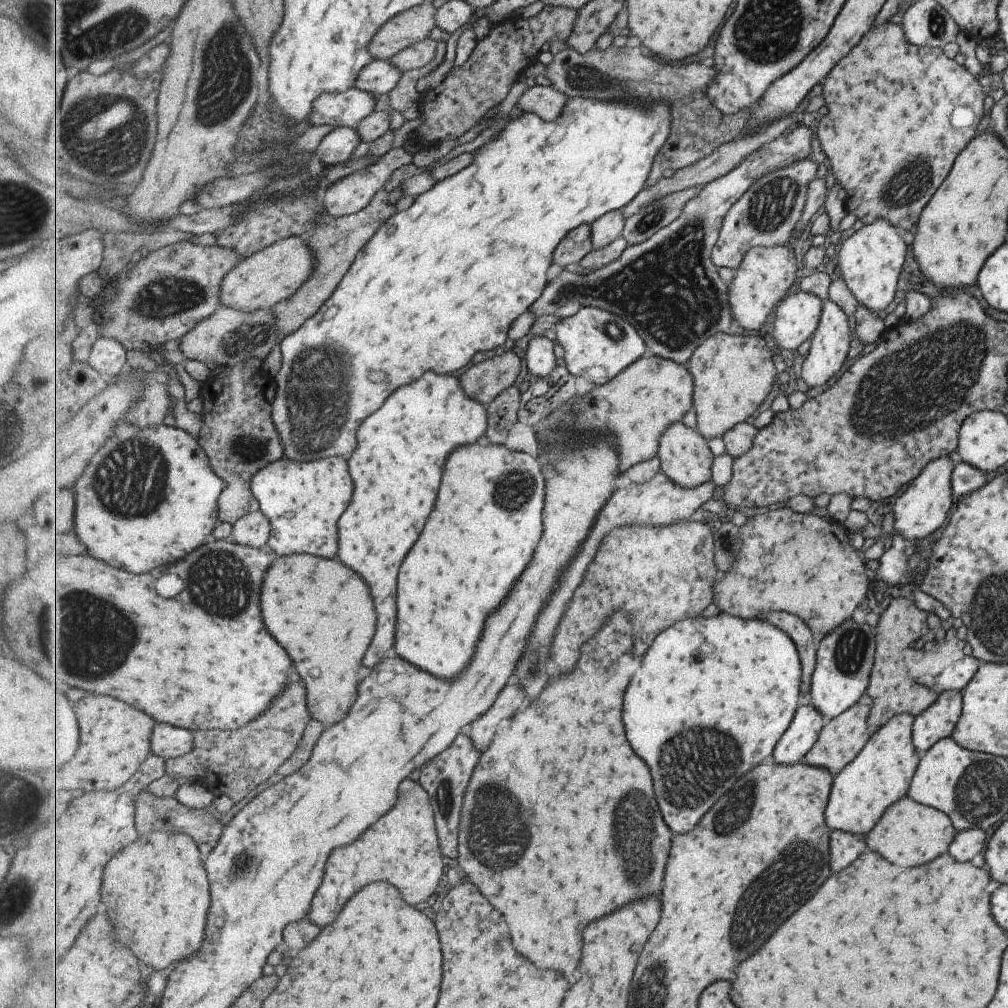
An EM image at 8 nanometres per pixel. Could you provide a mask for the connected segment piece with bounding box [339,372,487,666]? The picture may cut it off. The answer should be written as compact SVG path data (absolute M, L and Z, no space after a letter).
M427 372L417 382L403 386L395 394L387 398L387 402L371 414L359 430L359 446L349 460L349 468L353 470L353 480L357 482L357 490L353 494L353 502L349 510L345 510L345 518L341 518L341 550L339 558L365 574L369 586L373 586L373 598L377 598L377 638L373 640L373 650L369 650L369 658L365 658L365 666L375 666L385 658L385 654L395 646L395 632L397 632L397 576L399 568L419 540L423 526L429 514L435 508L443 466L459 446L475 444L477 440L487 434L486 406L477 400L469 398L459 382L459 378L451 374L437 374Z

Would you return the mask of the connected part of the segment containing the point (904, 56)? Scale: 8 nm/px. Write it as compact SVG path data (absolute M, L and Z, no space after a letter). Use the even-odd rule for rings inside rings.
M887 21L883 22L883 24L877 24L877 26L873 23L869 30L865 32L864 36L861 37L859 44L857 44L855 48L851 48L851 50L831 68L830 74L827 74L827 76L823 78L819 87L820 95L827 107L827 113L823 118L820 118L818 122L817 138L820 148L823 154L825 154L825 163L828 170L831 170L831 174L833 174L834 178L839 182L840 188L845 190L843 203L846 214L850 214L857 220L861 220L863 224L873 222L875 218L885 218L891 226L895 226L901 233L910 230L913 225L917 224L919 213L923 210L925 204L927 204L927 200L931 198L931 194L937 190L937 186L939 186L939 184L943 182L943 178L947 176L947 172L949 172L949 168L951 168L955 156L957 156L957 154L963 150L963 146L967 146L967 142L977 134L977 123L981 120L981 116L983 116L984 97L977 76L972 75L966 68L961 68L961 65L955 63L953 59L947 58L940 47L929 48L909 44L903 34L901 26ZM911 76L913 76L915 82L917 82L917 80L925 80L925 78L927 78L929 82L941 80L941 84L951 86L953 90L957 90L957 100L953 100L953 104L949 106L949 110L947 110L949 116L947 116L947 118L925 118L929 104L927 104L927 100L925 100L923 96L919 98L919 104L921 104L923 110L911 110Z

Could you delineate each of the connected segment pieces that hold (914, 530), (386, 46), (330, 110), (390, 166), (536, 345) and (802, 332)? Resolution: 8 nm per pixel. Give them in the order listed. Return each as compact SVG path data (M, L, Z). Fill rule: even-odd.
M943 454L939 458L929 460L919 474L909 482L903 494L899 494L893 506L893 535L901 536L908 545L909 542L917 542L925 536L934 536L947 521L949 513L955 504L949 490L949 476L953 472L953 466L958 461L954 454Z
M426 1L423 6L417 6L411 12L399 14L389 22L389 26L383 26L381 34L375 36L369 44L369 52L376 60L389 60L405 50L407 46L423 42L429 38L429 34L437 28L435 18L438 8L432 1Z
M355 87L345 92L325 92L313 102L313 114L308 122L313 126L356 127L374 112L377 99L373 93Z
M402 147L391 148L385 156L381 157L379 162L365 166L363 170L357 170L353 174L349 174L335 184L330 184L323 192L323 200L326 210L331 218L344 217L350 214L361 212L373 200L373 196L382 190L389 180L389 176L393 171L402 165L412 163L413 155L405 151Z
M543 336L533 337L528 343L525 359L530 374L538 378L549 376L559 362L555 354L555 342Z
M799 291L789 295L780 302L774 314L774 331L772 335L785 353L797 350L805 340L812 338L815 324L819 324L820 322L819 314L821 314L821 299L817 298L817 295L809 292Z

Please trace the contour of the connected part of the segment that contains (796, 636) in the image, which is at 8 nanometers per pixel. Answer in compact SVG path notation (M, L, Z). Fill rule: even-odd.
M773 614L773 618L769 618L769 622L773 622L775 626L779 626L781 630L785 630L785 634L789 634L795 640L796 647L800 651L802 666L804 667L801 693L807 694L811 690L815 666L813 630L799 616L793 616L793 614Z

